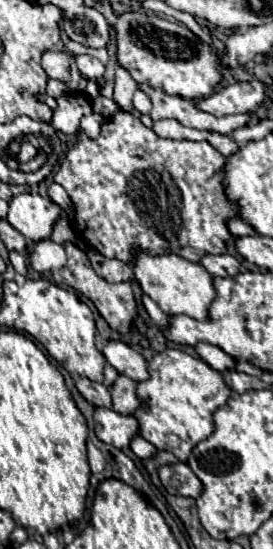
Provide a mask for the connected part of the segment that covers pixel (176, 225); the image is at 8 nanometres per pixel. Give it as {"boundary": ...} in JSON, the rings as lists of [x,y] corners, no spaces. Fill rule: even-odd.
{"boundary":[[[120,111],[102,123],[98,139],[88,139],[80,133],[78,143],[68,151],[54,181],[68,191],[74,203],[76,229],[102,255],[126,263],[136,251],[146,251],[150,255],[176,253],[198,263],[208,253],[224,253],[228,239],[232,239],[226,221],[236,215],[236,207],[232,207],[224,197],[224,161],[226,159],[208,141],[162,139],[152,129],[144,127],[140,119]]]}

